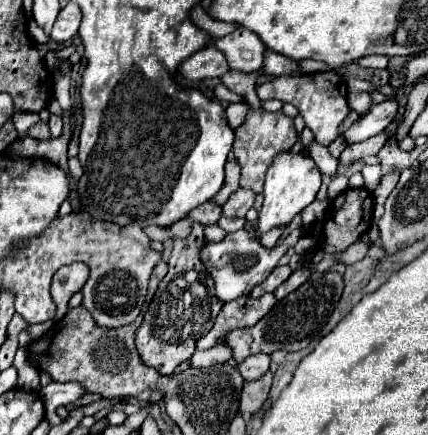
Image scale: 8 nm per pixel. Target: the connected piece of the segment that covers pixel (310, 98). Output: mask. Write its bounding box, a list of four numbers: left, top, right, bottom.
[257,70,349,146]

